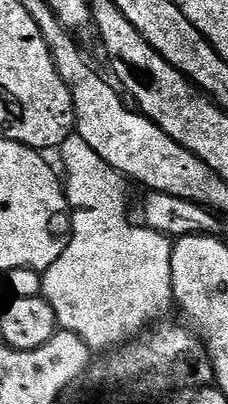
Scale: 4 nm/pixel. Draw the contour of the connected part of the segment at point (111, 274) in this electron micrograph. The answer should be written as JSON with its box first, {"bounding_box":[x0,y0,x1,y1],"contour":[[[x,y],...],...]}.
{"bounding_box":[42,137,173,351],"contour":[[[67,137],[58,156],[64,164],[70,240],[55,263],[43,270],[42,295],[54,307],[57,326],[63,332],[78,335],[89,350],[112,351],[139,338],[151,321],[173,308],[173,242],[143,224],[128,225],[129,182],[90,151],[86,139]]]}

